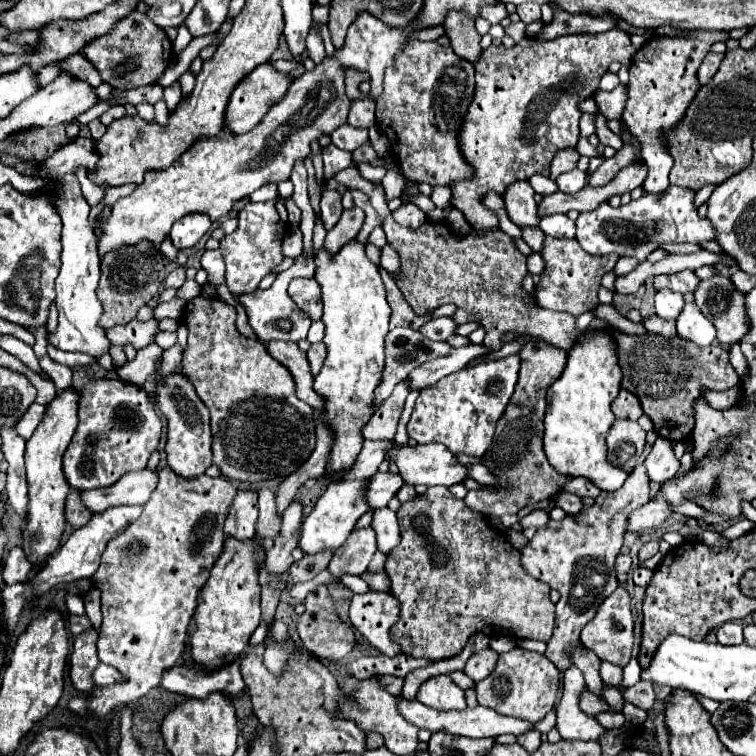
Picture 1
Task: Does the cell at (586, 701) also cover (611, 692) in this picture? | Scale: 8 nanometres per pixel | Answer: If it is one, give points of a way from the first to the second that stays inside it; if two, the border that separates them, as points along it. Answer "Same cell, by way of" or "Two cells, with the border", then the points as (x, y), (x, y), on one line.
Two cells, with the border (603, 698), (606, 701), (606, 703), (608, 703), (608, 705), (611, 707), (611, 712)

